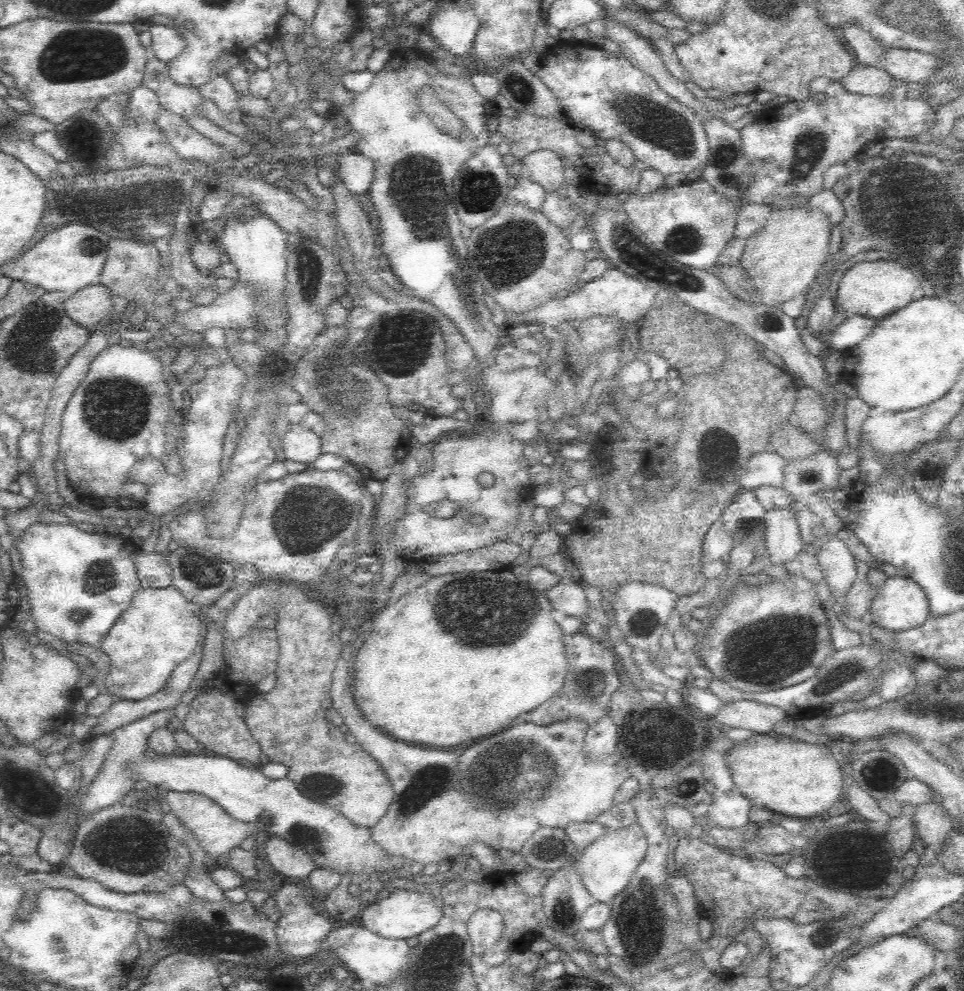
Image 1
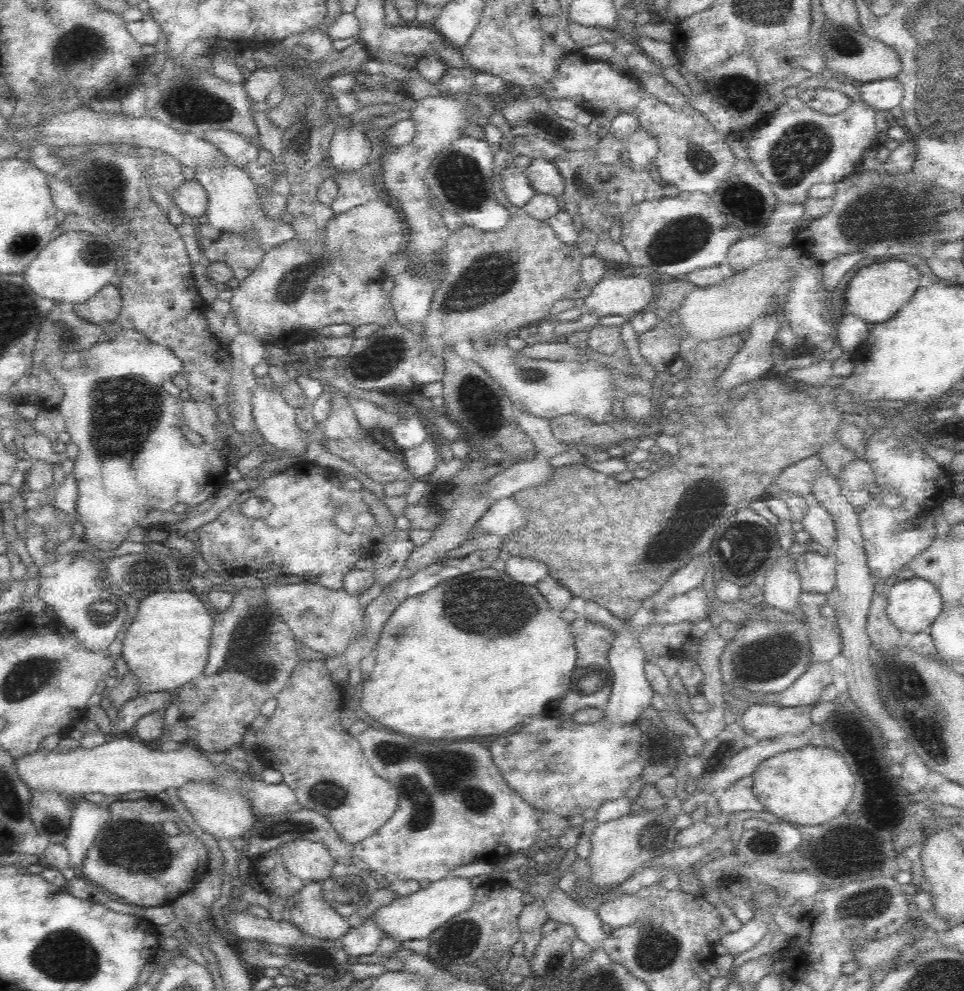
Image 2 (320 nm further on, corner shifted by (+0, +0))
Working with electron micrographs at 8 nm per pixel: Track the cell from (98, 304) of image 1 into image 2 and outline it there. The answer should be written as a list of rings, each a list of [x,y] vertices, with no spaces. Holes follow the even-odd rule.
[[[113,284],[104,286],[87,302],[74,305],[73,310],[80,319],[101,325],[104,322],[116,323],[121,307],[121,295],[117,286]]]

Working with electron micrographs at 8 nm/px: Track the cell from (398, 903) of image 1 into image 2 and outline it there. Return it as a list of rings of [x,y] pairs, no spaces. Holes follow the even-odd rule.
[[[446,876],[430,883],[428,887],[418,889],[406,898],[395,898],[391,903],[376,909],[371,916],[372,921],[382,929],[384,935],[392,936],[395,941],[422,940],[429,936],[456,914],[468,910],[474,904],[474,890],[470,879]]]

